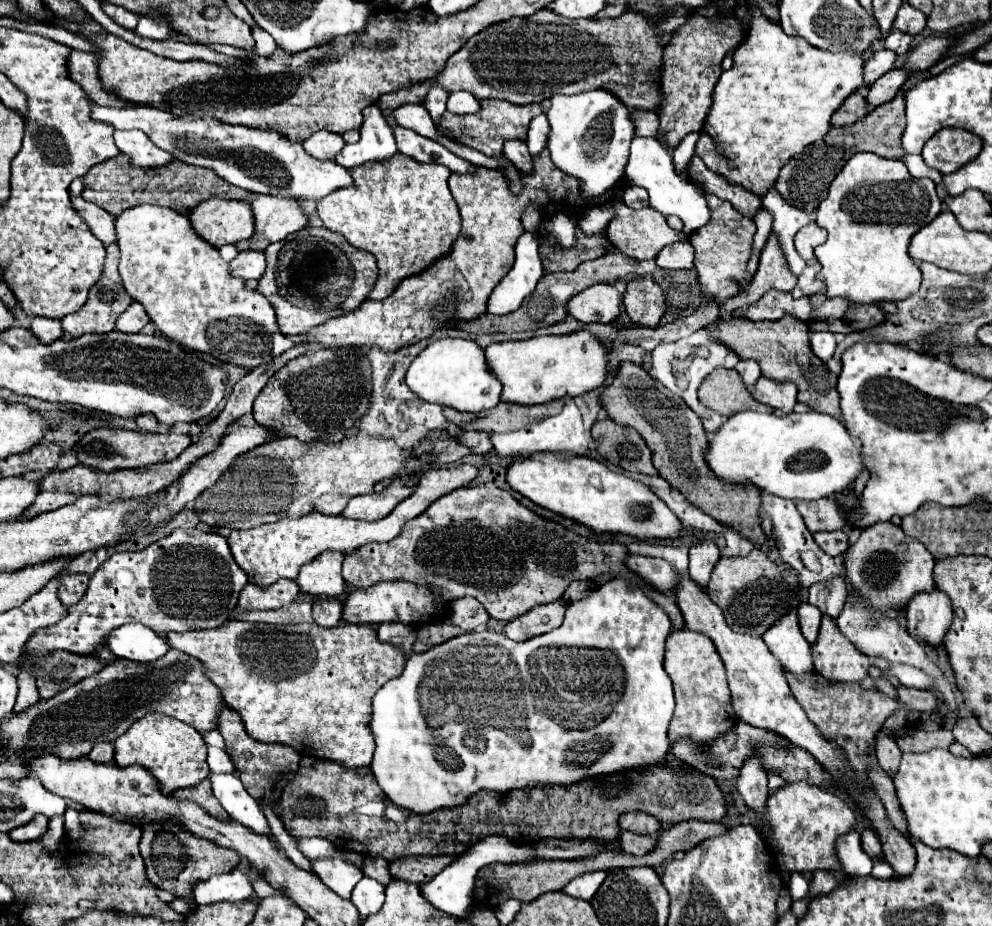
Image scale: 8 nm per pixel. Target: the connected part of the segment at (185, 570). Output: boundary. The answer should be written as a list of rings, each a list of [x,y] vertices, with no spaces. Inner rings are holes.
[[[174,530],[170,536],[150,544],[140,552],[118,552],[112,558],[108,558],[104,564],[100,564],[96,574],[90,578],[90,586],[84,598],[76,606],[70,606],[70,612],[64,620],[60,620],[50,628],[38,630],[28,640],[26,652],[30,656],[34,656],[36,652],[48,654],[52,650],[88,654],[94,652],[94,648],[100,642],[106,642],[108,634],[114,628],[130,622],[140,622],[152,628],[160,636],[168,632],[218,628],[224,624],[224,612],[226,612],[226,620],[230,620],[230,614],[238,602],[238,594],[246,584],[248,584],[248,576],[236,564],[228,540],[222,534],[202,532],[202,530]]]

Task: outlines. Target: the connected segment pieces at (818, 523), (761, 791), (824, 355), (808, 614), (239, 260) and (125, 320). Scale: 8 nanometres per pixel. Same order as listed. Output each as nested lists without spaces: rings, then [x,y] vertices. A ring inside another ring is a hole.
[[[820,498],[820,500],[812,500],[812,502],[796,500],[796,508],[802,514],[802,518],[812,534],[822,532],[822,530],[840,530],[846,524],[844,514],[836,506],[836,502],[830,498]]]
[[[758,758],[746,760],[736,786],[748,808],[754,812],[764,812],[764,800],[768,800],[768,778]]]
[[[812,332],[810,334],[810,346],[814,350],[814,354],[822,360],[828,362],[836,350],[836,340],[832,332]]]
[[[802,602],[800,604],[800,608],[798,608],[798,622],[800,622],[800,630],[802,630],[804,638],[810,644],[818,638],[820,620],[822,620],[822,612],[816,606],[812,606],[808,602]]]
[[[244,250],[240,252],[232,262],[230,262],[232,274],[240,276],[244,280],[252,280],[252,278],[260,278],[266,270],[266,256],[264,250],[256,252],[256,250]]]
[[[132,302],[130,308],[118,318],[116,328],[120,332],[142,332],[144,328],[148,328],[150,318],[144,312],[144,306],[138,302]]]

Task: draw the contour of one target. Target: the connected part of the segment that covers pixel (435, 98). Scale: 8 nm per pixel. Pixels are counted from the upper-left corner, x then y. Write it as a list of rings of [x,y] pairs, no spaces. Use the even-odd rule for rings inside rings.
[[[440,86],[432,88],[432,90],[427,94],[424,105],[425,108],[430,111],[430,116],[432,116],[432,120],[434,120],[434,122],[438,122],[438,120],[442,118],[444,110],[446,110],[448,96],[450,96],[450,92],[448,92],[448,90],[444,90],[444,88],[440,88]]]

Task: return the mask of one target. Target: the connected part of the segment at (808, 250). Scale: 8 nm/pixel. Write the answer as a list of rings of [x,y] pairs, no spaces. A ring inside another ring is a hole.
[[[810,222],[804,228],[800,228],[800,232],[794,238],[796,250],[798,250],[798,254],[806,262],[814,260],[814,248],[820,246],[820,244],[824,244],[824,240],[826,240],[826,232],[816,222]]]

